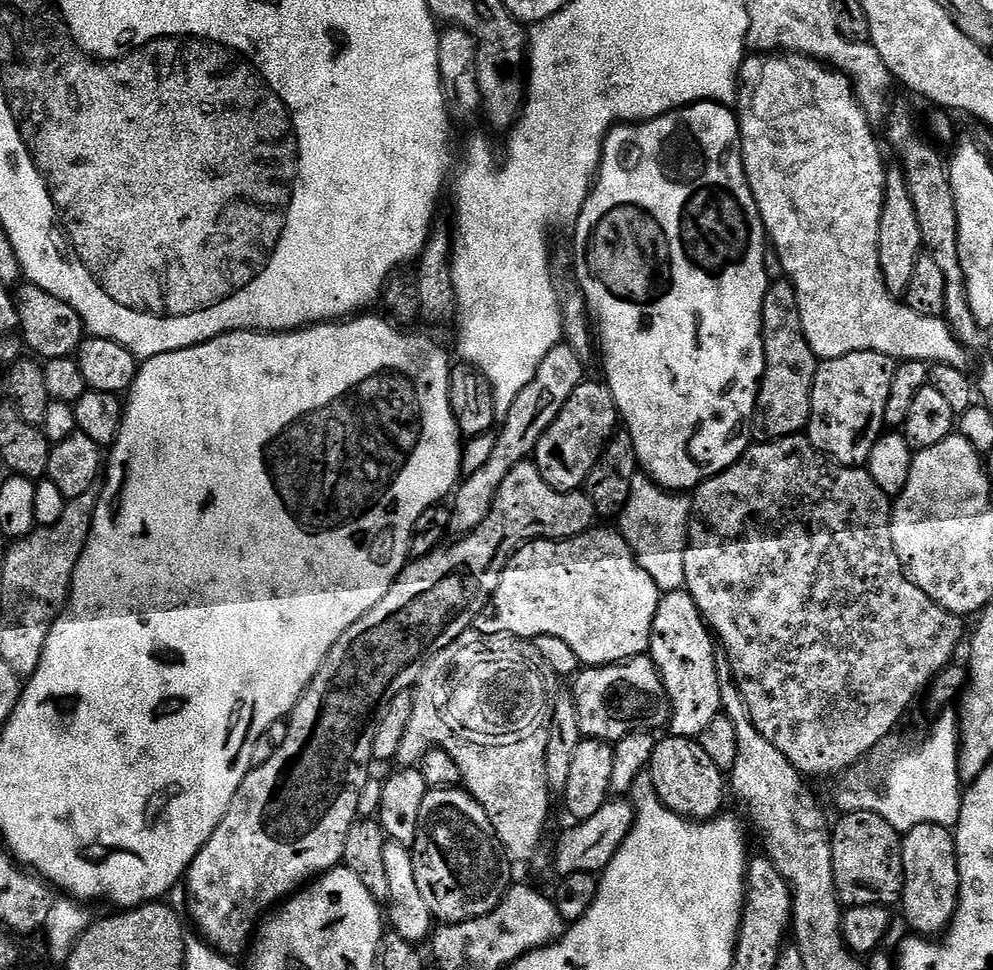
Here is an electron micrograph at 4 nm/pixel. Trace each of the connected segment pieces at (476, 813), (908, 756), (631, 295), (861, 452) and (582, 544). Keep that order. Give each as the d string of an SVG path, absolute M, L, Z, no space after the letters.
M463 787L433 788L422 798L418 834L411 849L418 891L437 921L461 924L482 918L508 893L513 865L500 847L486 810Z
M944 710L917 744L903 744L897 738L874 746L863 761L864 772L849 771L836 788L841 813L876 812L898 833L919 824L937 824L955 829L960 817L962 781L959 775L960 721L955 711Z
M701 100L695 106L675 108L667 116L639 124L617 124L604 139L599 171L584 209L574 222L575 228L574 280L584 292L591 319L598 329L598 348L604 351L603 379L612 391L619 419L632 439L637 465L662 488L695 490L702 481L729 468L750 447L748 428L750 432L756 415L756 395L760 393L760 380L764 376L762 310L770 283L768 268L764 265L766 237L760 211L744 173L744 160L740 157L740 121L737 113L727 103Z
M855 352L823 361L812 383L812 409L806 439L845 468L867 465L877 440L885 431L886 398L894 382L897 361L877 352Z
M593 530L575 536L573 540L532 540L529 544L517 548L508 559L504 573L500 575L498 590L494 590L492 600L478 614L474 628L481 636L514 636L524 642L535 641L538 636L562 638L562 642L567 642L570 645L570 650L574 650L574 654L578 654L581 665L590 668L603 668L606 664L620 664L623 660L632 660L634 657L645 655L648 652L652 627L654 626L654 614L658 610L661 595L658 586L654 586L654 578L650 578L650 574L646 574L646 570L642 570L642 566L638 566L638 562L632 556L630 546L624 541L624 537L620 535L619 531L599 532L599 530Z

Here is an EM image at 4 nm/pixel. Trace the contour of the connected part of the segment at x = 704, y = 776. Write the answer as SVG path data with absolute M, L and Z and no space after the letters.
M665 735L666 738L657 739L654 746L654 754L648 763L647 775L652 779L654 790L658 798L663 802L665 809L669 812L676 812L683 816L685 820L693 822L703 822L721 815L724 804L724 792L726 796L726 776L720 771L718 766L714 766L714 761L702 750L699 739L691 736Z

